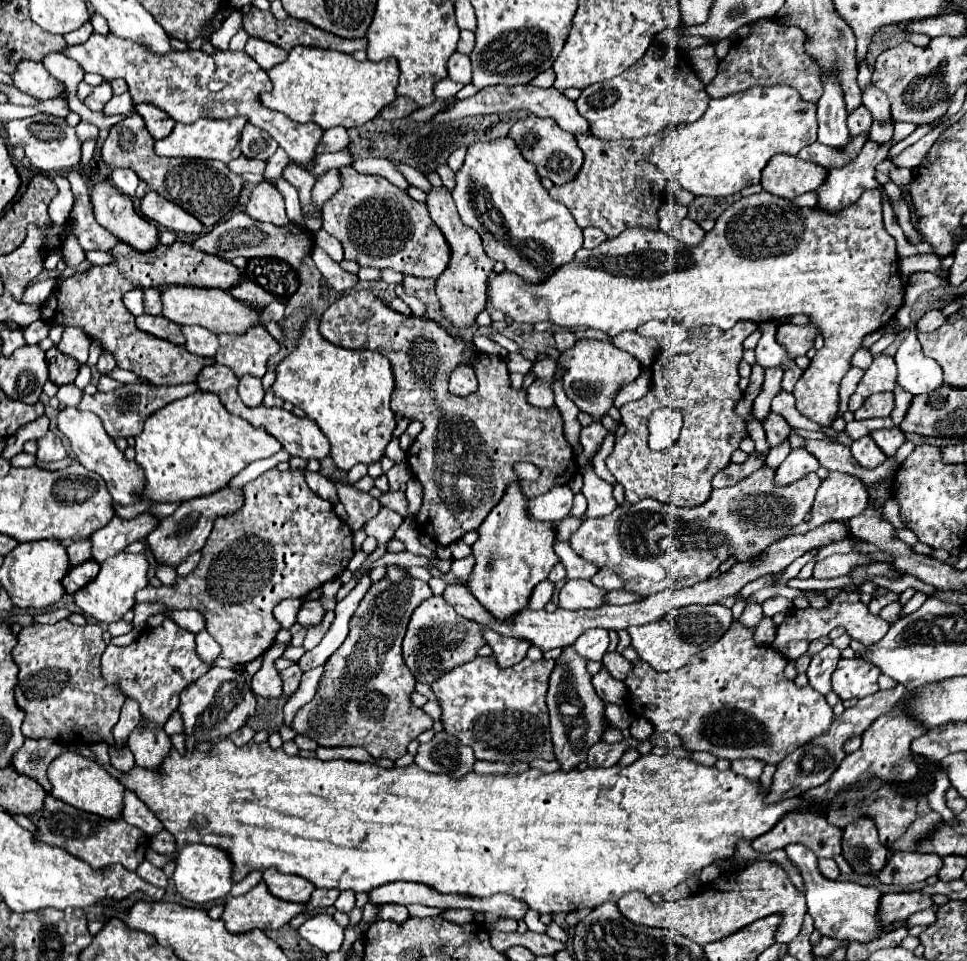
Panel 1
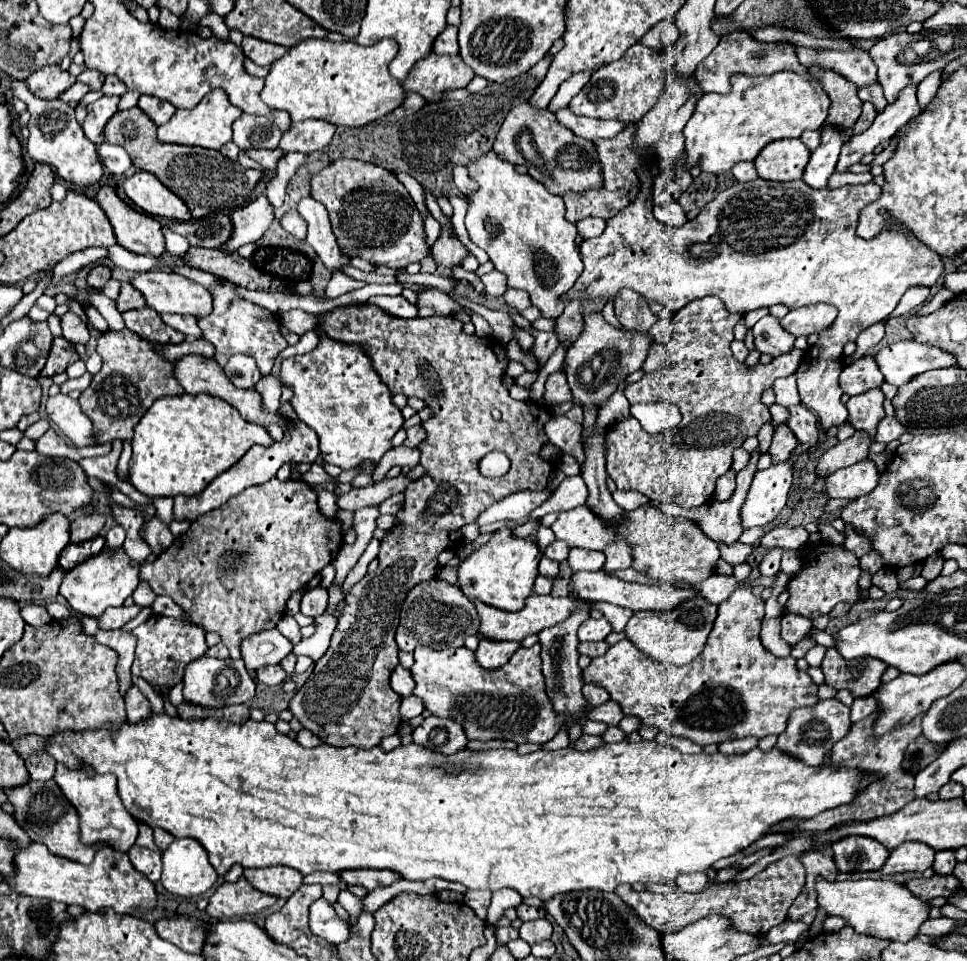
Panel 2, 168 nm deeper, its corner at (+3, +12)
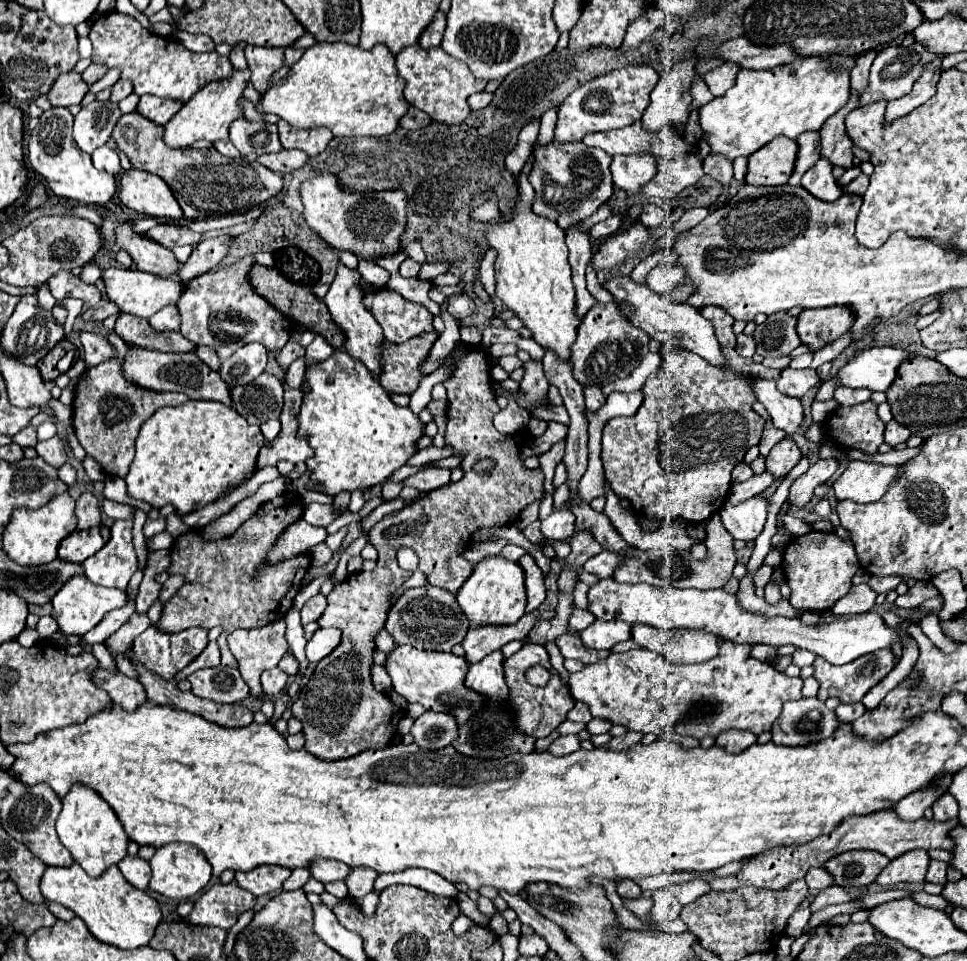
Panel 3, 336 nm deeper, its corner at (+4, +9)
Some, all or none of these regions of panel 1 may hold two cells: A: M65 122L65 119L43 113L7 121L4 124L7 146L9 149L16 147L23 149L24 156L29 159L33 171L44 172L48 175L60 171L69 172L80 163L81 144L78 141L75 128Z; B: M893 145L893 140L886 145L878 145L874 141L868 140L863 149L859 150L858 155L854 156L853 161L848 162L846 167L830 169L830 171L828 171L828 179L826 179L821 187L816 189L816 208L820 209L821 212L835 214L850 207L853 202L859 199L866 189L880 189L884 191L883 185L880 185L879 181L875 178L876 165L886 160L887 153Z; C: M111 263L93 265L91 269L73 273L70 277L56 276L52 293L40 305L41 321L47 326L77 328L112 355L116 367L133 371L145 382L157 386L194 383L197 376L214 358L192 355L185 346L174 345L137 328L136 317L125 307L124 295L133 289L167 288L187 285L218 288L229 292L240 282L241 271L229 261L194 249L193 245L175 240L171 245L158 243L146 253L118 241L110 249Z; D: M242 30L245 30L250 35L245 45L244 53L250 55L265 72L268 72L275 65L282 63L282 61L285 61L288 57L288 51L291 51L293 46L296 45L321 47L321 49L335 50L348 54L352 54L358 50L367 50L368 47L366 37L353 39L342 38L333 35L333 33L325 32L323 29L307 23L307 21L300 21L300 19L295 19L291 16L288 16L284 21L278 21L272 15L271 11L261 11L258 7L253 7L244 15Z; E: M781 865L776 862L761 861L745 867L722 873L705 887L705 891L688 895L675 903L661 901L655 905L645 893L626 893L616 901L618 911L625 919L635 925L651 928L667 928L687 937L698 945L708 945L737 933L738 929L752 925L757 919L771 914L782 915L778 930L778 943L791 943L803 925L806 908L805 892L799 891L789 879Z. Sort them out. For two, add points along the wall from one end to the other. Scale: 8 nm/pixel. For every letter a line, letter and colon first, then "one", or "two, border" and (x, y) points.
A: one
B: one
C: one
D: two, border (250, 36), (256, 36), (270, 43), (277, 44), (287, 52)
E: one

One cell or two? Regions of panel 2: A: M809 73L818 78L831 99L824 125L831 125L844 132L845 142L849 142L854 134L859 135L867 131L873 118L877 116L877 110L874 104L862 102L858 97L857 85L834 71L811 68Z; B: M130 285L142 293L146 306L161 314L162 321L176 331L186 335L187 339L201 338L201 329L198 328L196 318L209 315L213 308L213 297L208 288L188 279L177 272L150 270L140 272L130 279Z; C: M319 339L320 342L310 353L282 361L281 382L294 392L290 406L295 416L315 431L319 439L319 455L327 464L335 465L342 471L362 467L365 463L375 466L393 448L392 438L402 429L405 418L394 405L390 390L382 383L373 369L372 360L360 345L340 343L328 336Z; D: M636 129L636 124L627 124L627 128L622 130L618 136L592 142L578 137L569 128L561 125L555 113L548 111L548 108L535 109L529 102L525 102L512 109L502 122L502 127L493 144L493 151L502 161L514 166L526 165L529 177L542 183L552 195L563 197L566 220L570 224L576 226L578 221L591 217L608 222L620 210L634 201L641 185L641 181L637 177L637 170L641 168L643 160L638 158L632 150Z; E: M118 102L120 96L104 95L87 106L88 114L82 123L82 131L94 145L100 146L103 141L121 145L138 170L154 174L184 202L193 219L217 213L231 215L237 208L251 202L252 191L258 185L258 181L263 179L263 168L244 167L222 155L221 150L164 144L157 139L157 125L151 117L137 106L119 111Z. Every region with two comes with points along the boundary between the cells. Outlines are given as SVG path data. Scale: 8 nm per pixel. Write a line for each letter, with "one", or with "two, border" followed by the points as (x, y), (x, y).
A: two, border (863, 102), (861, 112), (852, 127), (854, 133)
B: two, border (161, 314), (165, 312), (187, 313), (195, 318)
C: one
D: two, border (595, 142), (602, 185), (584, 193), (569, 191), (564, 197)
E: two, border (118, 109), (104, 126), (103, 136), (105, 140)

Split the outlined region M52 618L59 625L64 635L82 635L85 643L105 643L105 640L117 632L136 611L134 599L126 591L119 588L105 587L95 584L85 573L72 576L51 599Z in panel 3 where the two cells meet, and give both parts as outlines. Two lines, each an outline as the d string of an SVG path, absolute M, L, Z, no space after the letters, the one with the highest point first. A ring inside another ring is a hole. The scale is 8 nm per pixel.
M85 573L79 574L67 580L51 599L52 618L55 619L59 625L59 631L62 631L64 635L84 635L97 626L107 612L123 608L127 604L128 597L126 591L95 584L87 578Z
M129 596L127 604L123 608L116 610L110 610L103 616L99 624L89 630L86 634L82 635L83 641L85 643L97 644L105 643L105 640L111 636L114 632L117 632L136 611L136 604L134 599Z

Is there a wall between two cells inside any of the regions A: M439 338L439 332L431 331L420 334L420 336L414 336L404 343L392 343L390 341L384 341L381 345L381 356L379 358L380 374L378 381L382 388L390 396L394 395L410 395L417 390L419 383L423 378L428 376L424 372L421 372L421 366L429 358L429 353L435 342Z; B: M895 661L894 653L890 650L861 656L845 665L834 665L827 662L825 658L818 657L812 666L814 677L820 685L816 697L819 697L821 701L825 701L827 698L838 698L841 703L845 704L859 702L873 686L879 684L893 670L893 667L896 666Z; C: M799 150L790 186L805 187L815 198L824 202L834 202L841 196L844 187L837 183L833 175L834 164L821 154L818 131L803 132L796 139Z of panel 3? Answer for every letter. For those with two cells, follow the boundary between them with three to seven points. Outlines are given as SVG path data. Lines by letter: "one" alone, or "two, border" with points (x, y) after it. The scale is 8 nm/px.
A: one
B: one
C: two, border (821, 154), (801, 176), (800, 184)

